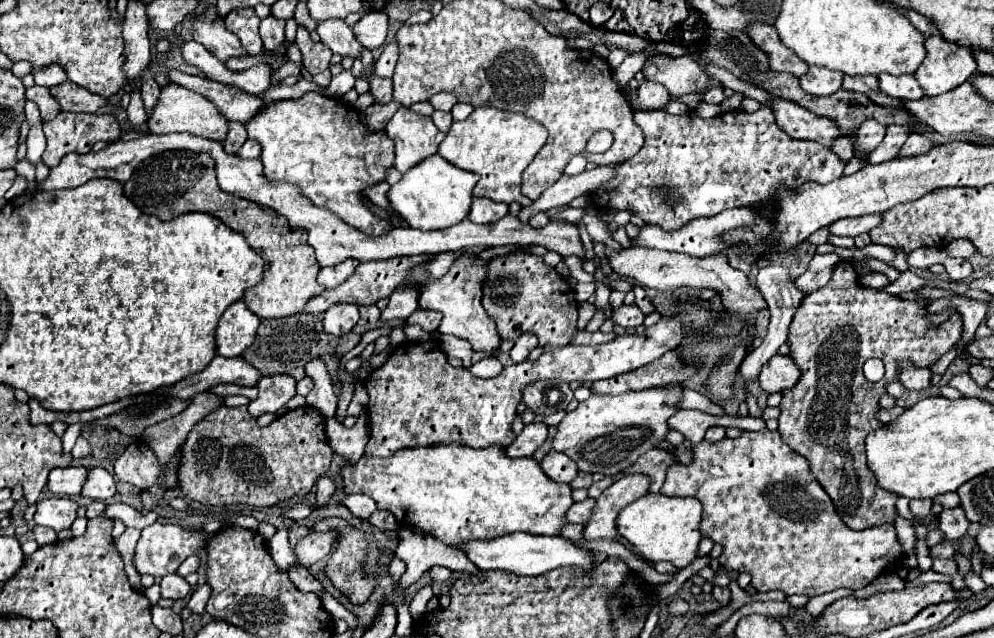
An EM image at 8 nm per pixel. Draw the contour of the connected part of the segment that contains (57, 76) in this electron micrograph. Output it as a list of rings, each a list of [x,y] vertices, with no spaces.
[[[48,65],[44,69],[38,69],[34,73],[34,81],[36,85],[44,85],[44,87],[52,87],[52,85],[58,85],[62,81],[66,81],[66,71],[60,67],[60,65]]]

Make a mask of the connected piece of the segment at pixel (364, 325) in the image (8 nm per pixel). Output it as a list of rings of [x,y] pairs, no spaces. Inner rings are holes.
[[[362,305],[360,307],[360,321],[354,325],[354,333],[362,335],[370,329],[376,329],[376,327],[382,327],[382,321],[380,321],[380,309],[376,305]]]

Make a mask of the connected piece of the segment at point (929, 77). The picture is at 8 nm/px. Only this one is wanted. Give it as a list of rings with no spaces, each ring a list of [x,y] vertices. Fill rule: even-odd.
[[[928,35],[926,57],[914,77],[926,95],[934,97],[962,85],[976,73],[976,61],[966,47],[948,43],[942,35]]]

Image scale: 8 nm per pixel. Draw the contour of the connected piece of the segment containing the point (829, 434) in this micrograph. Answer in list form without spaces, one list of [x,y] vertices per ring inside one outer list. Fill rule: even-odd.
[[[840,261],[830,283],[802,299],[788,331],[790,357],[802,375],[794,389],[782,393],[778,417],[782,439],[810,461],[816,481],[832,497],[838,515],[856,531],[894,523],[896,517],[898,497],[878,489],[874,473],[866,465],[864,439],[874,429],[886,427],[876,417],[878,399],[886,395],[888,383],[898,381],[900,361],[930,367],[954,349],[964,335],[958,311],[950,313],[940,327],[932,325],[934,313],[926,309],[924,301],[908,301],[880,289],[862,287],[858,277],[854,261]],[[870,357],[882,359],[886,367],[886,375],[878,383],[870,383],[862,373],[862,365]]]

